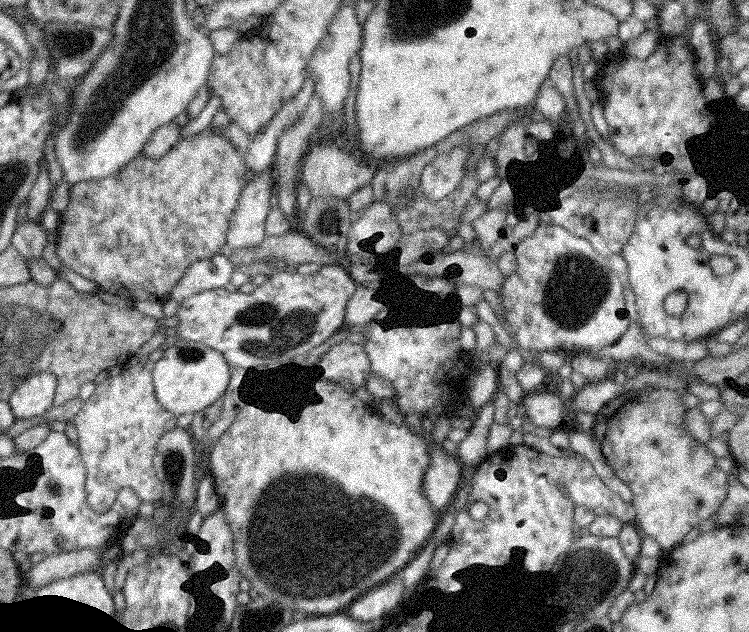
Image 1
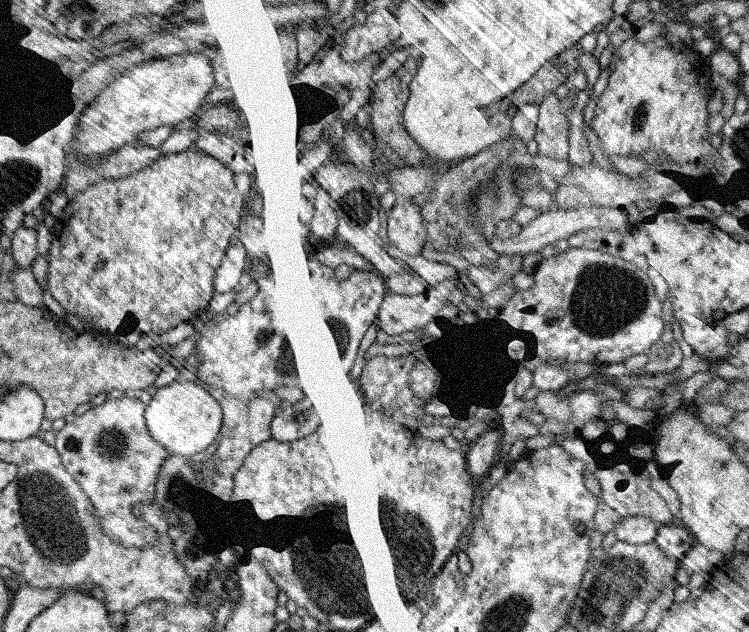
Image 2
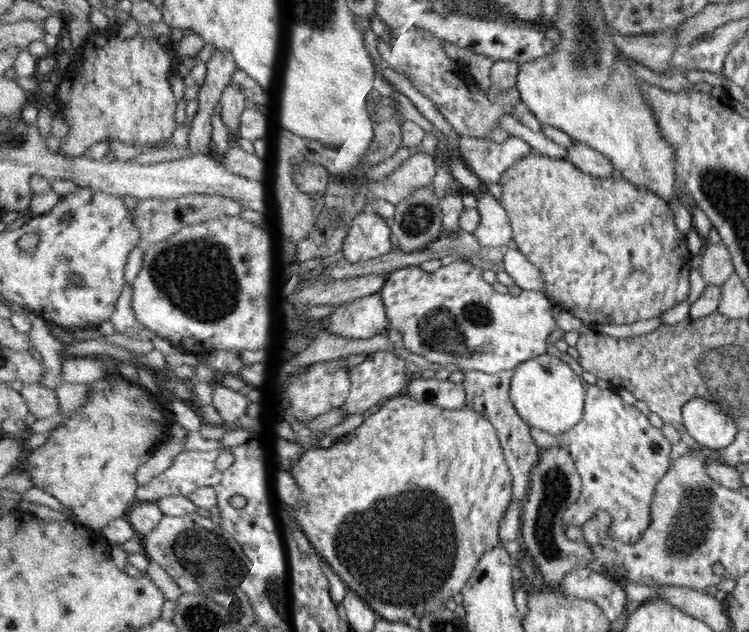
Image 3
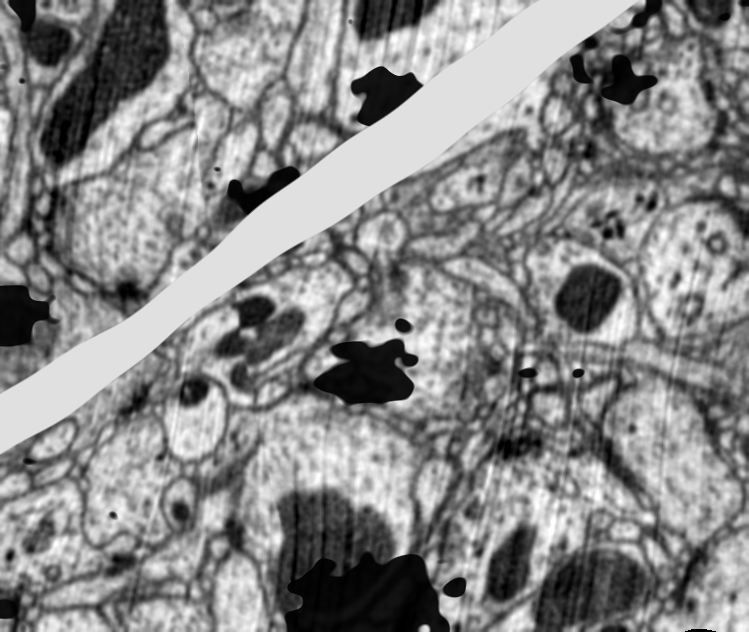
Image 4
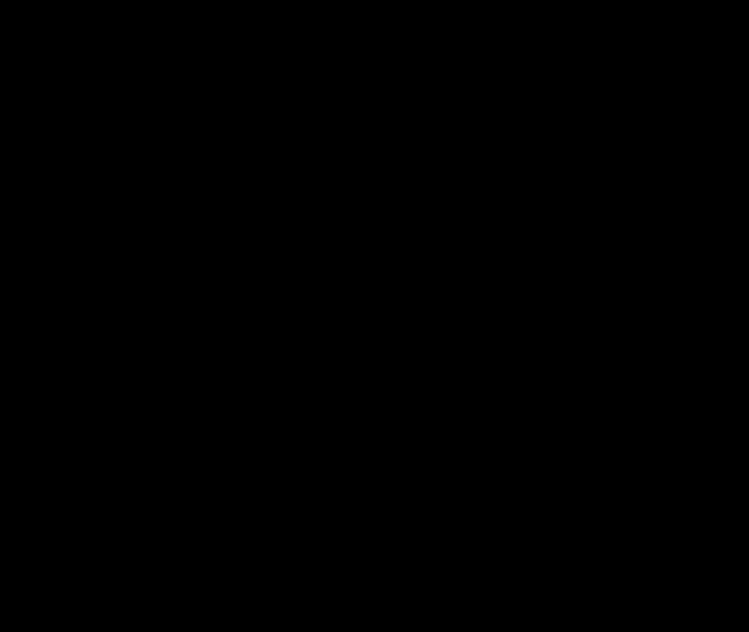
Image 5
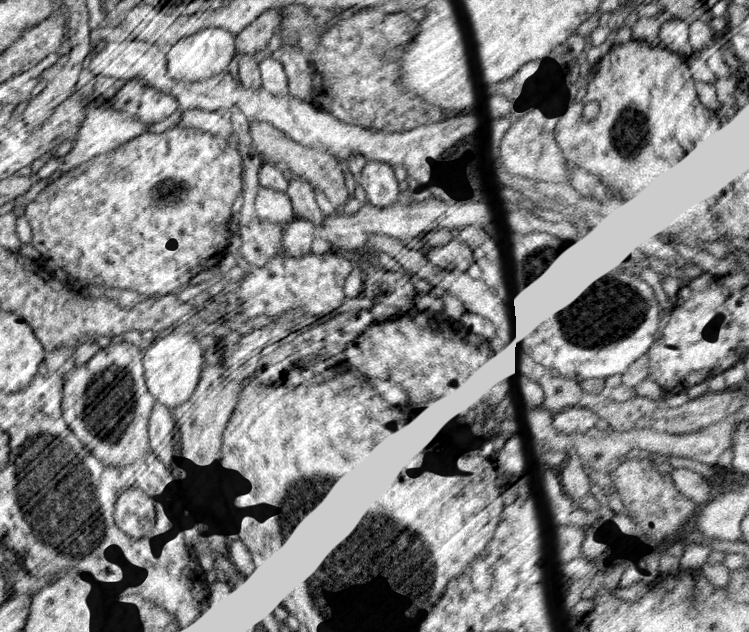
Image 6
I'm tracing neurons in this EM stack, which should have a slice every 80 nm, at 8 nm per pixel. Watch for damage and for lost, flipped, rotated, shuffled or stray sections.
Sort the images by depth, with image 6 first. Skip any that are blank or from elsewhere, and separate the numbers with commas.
6, 2, 3, 1, 4

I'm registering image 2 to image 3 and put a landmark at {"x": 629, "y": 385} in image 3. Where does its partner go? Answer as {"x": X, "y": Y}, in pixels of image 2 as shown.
{"x": 95, "y": 390}

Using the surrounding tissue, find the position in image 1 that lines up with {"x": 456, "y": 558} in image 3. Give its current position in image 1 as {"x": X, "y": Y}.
{"x": 249, "y": 542}

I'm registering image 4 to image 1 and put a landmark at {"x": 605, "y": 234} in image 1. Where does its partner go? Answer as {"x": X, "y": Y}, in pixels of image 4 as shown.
{"x": 623, "y": 240}

